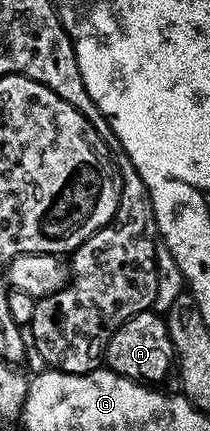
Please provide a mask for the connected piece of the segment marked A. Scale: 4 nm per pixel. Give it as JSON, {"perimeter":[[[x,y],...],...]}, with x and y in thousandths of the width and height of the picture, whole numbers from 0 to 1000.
{"perimeter":[[[738,719],[638,729],[581,756],[562,756],[495,817],[490,842],[519,863],[557,863],[567,872],[748,905],[819,905],[848,891],[838,814],[810,794],[810,766],[776,731]]]}

